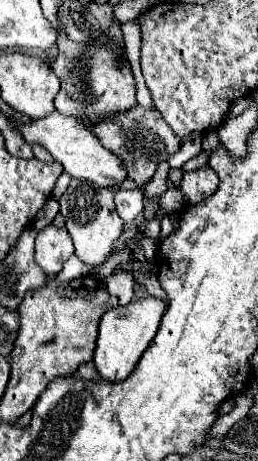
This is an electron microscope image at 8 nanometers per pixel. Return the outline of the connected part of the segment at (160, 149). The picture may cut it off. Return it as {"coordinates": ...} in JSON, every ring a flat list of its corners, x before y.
{"coordinates":[[135,106,123,114,111,116,107,120,101,120,99,124,91,124,89,126,95,128,95,134,99,136,99,140,103,142,105,148,109,148,111,152,115,152,117,156,123,158,129,178,143,184,149,182,159,166,159,162,167,162,171,154,175,154,181,146,181,140,171,132,171,128,163,122,163,118,159,116,159,112,153,110,145,110,143,106]]}

